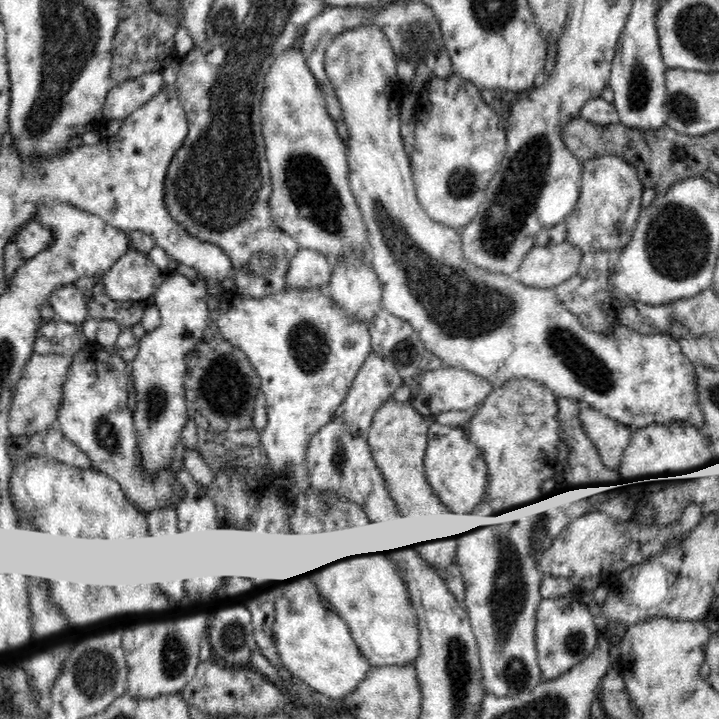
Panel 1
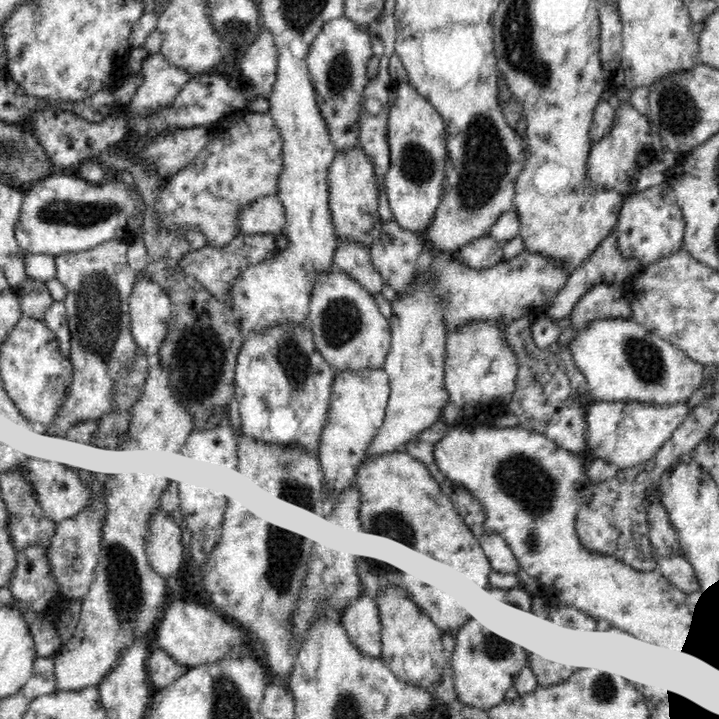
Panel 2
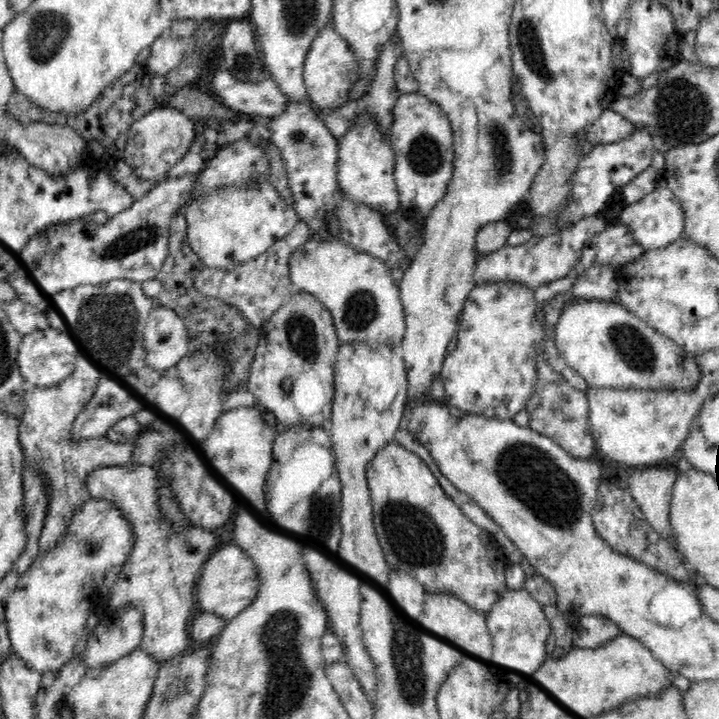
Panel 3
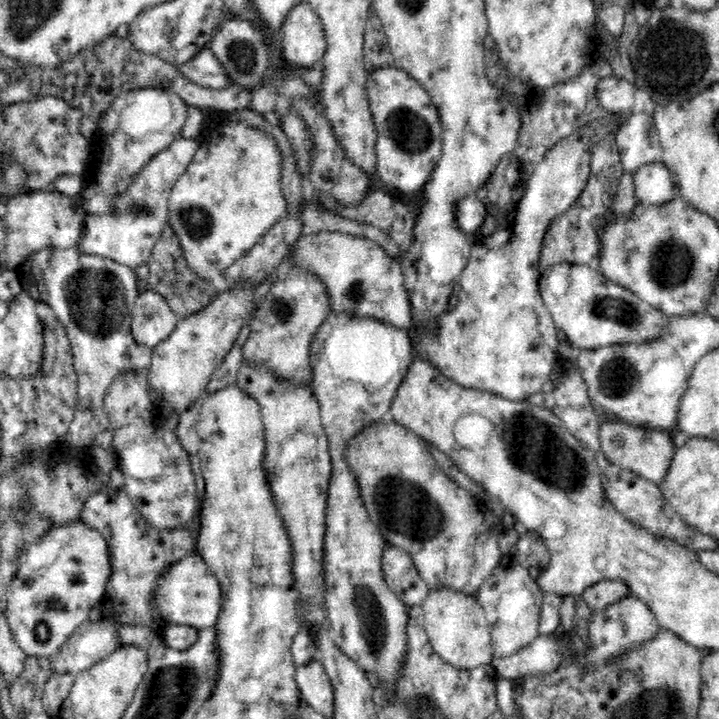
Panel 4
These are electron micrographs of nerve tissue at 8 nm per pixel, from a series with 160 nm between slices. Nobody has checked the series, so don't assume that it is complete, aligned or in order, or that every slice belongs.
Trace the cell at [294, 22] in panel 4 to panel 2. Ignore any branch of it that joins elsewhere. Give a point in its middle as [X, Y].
[338, 60]

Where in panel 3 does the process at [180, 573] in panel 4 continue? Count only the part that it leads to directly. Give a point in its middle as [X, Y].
[228, 585]

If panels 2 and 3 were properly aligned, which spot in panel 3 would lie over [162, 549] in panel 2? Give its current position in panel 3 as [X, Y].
[221, 506]

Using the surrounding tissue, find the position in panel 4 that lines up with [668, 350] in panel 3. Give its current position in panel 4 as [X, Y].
[670, 327]

